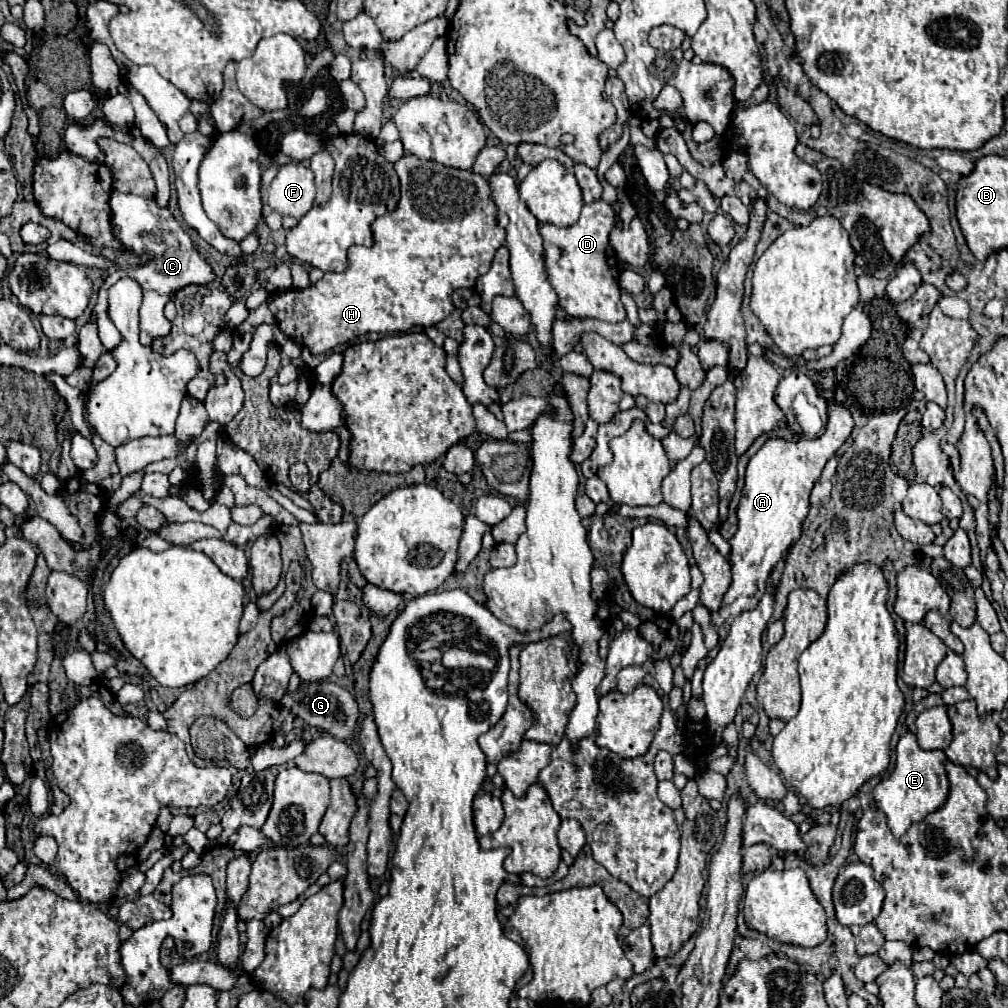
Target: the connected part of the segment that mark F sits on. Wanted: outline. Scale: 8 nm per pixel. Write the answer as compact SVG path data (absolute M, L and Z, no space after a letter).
M300 163L284 165L268 187L266 203L280 215L300 219L314 205L314 175Z

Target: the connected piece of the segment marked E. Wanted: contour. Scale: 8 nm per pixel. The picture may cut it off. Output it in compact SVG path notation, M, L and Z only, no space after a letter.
M906 733L904 737L900 737L896 745L896 767L892 775L874 787L876 807L886 813L888 825L896 837L902 837L914 821L924 819L928 813L944 805L948 797L948 779L942 765L944 759L944 751L920 749L914 733Z

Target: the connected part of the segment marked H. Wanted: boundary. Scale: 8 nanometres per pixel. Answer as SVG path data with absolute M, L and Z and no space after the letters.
M406 153L398 163L394 163L394 171L400 177L400 201L398 201L398 205L396 205L396 209L392 213L386 213L386 215L374 219L374 223L372 223L372 235L376 231L374 245L372 247L350 249L348 251L348 267L346 267L344 273L324 273L324 277L316 285L310 285L304 291L290 289L286 293L284 291L278 291L278 293L272 293L268 297L268 305L270 305L270 311L274 313L274 317L278 321L278 327L292 341L306 345L312 353L326 353L328 349L334 349L338 345L344 345L344 343L348 343L354 337L364 335L364 333L382 333L382 335L386 335L386 333L402 333L402 331L408 331L408 329L412 329L416 325L420 325L420 327L436 325L438 321L442 321L444 317L448 317L452 313L452 309L454 309L452 305L448 305L450 295L456 289L462 289L462 287L472 289L474 283L476 283L476 279L490 269L490 263L492 263L494 253L498 251L498 247L502 247L506 243L506 231L498 223L498 205L494 203L494 199L490 195L490 185L488 185L488 179L486 177L482 177L478 173L472 173L472 171L444 167L444 165L440 165L436 161L424 161L424 159L418 159L418 157L410 155L410 153Z

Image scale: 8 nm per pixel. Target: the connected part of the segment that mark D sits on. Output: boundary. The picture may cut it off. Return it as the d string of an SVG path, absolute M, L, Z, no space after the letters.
M598 199L582 207L582 215L572 227L556 227L552 223L540 225L544 241L544 267L550 285L554 287L562 309L572 317L600 319L618 323L626 319L626 311L620 303L618 287L618 257L608 243L608 235L614 227L612 207Z

